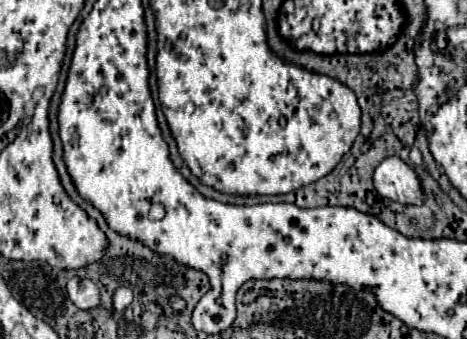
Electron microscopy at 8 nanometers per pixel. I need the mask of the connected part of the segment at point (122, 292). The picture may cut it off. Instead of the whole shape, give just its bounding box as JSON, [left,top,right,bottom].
[112,287,132,311]

